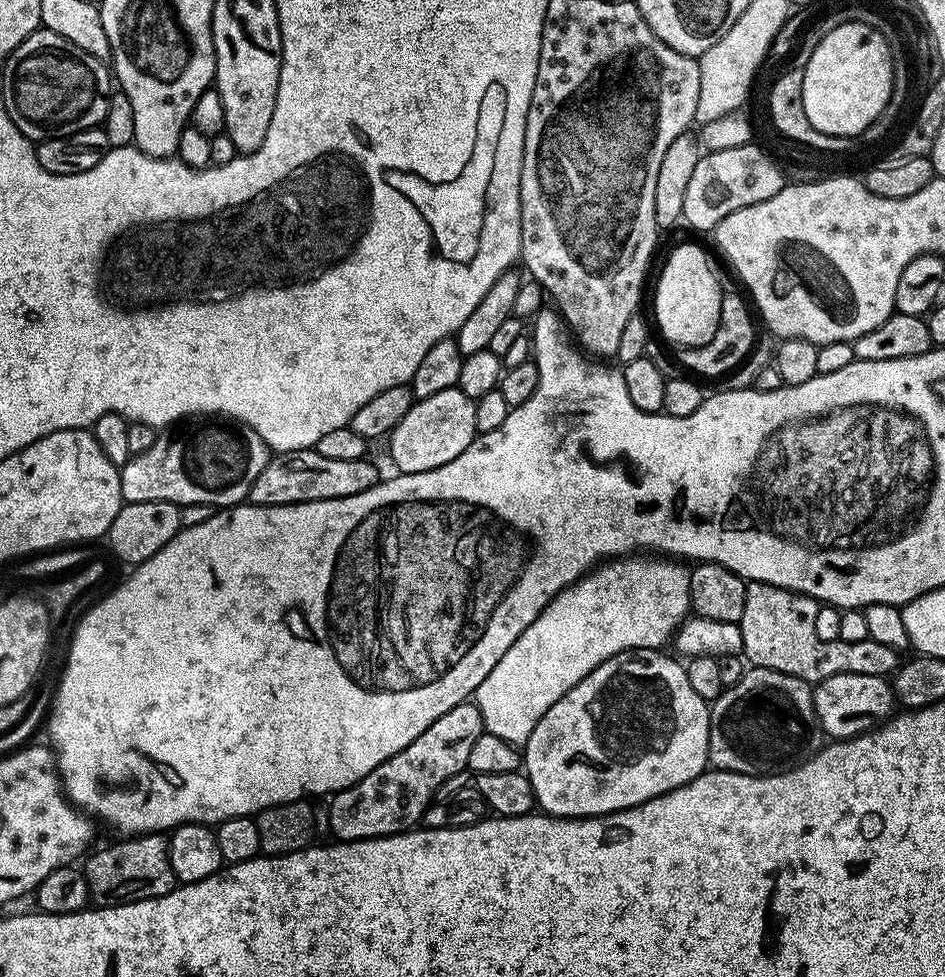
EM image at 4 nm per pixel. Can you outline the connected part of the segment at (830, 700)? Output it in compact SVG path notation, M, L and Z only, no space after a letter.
M834 674L834 678L821 680L813 687L812 697L825 737L833 741L849 740L863 732L871 732L872 729L879 728L894 712L892 685L883 676Z

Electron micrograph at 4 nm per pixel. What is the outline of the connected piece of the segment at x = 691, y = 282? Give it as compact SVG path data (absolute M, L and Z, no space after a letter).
M696 244L678 245L669 254L656 280L656 324L660 327L659 335L672 346L702 347L710 342L710 338L714 338L714 330L718 330L718 314L722 314L723 297L720 280L707 254Z

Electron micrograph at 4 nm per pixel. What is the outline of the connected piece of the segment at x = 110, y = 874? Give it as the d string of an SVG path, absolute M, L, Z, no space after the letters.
M163 835L130 836L117 841L117 844L112 844L109 848L97 847L83 861L82 871L93 905L113 908L119 904L142 902L146 898L170 894L177 887L176 875L168 861L168 842Z

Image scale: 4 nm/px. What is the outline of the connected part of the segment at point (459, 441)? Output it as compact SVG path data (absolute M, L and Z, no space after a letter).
M458 386L438 390L438 394L430 394L430 398L416 400L410 410L406 410L406 418L394 426L386 440L395 471L400 474L425 472L446 466L446 462L454 462L454 458L458 458L458 454L462 454L462 450L466 450L478 435L474 426L475 409L476 401L462 394Z

